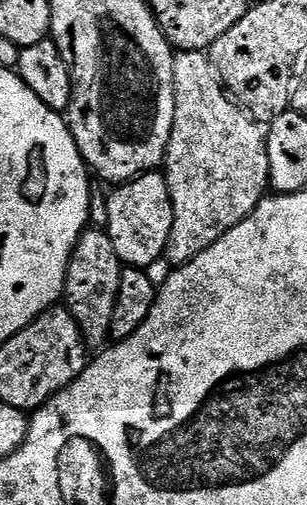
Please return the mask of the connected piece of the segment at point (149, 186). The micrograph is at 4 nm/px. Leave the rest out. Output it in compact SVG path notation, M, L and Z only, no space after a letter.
M159 170L148 171L128 183L119 184L113 191L116 192L108 199L106 230L110 241L114 241L114 253L118 253L121 264L141 269L151 268L151 263L158 262L167 252L170 229L174 225L174 205L170 201L168 180Z

